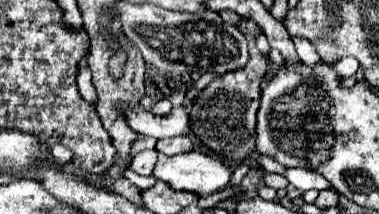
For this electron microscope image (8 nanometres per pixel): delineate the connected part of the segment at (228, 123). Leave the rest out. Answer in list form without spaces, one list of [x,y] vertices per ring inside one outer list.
[[[246,19],[238,27],[250,43],[250,63],[242,69],[218,77],[200,93],[194,107],[190,109],[190,127],[208,149],[220,153],[226,159],[242,161],[254,151],[256,111],[260,107],[260,85],[268,67],[268,57],[262,55],[254,45],[254,37],[260,31],[260,27],[254,21]]]

